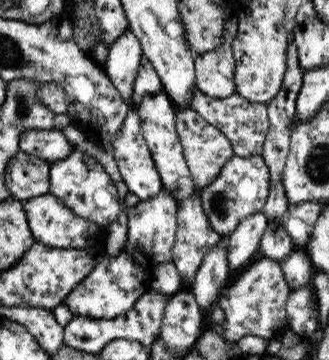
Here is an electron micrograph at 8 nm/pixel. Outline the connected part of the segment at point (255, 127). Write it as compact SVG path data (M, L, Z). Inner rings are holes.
M196 88L190 108L197 111L199 116L219 129L229 139L231 149L233 149L233 155L240 157L261 155L263 142L265 142L267 130L269 130L267 105L249 102L249 100L243 98L237 92L224 99L215 99L205 95L205 93Z

